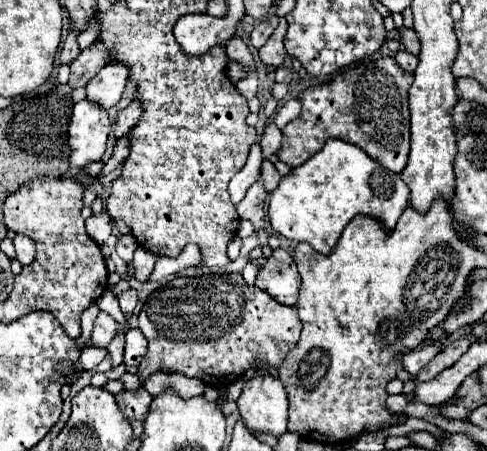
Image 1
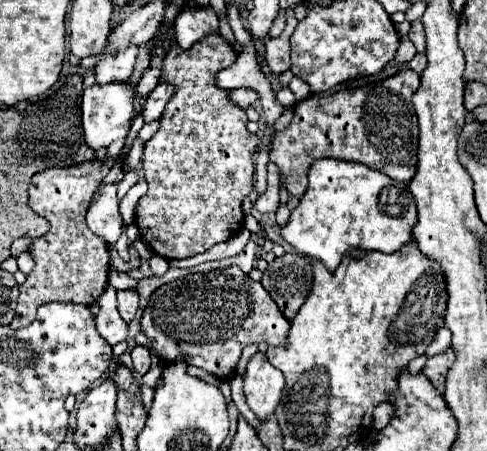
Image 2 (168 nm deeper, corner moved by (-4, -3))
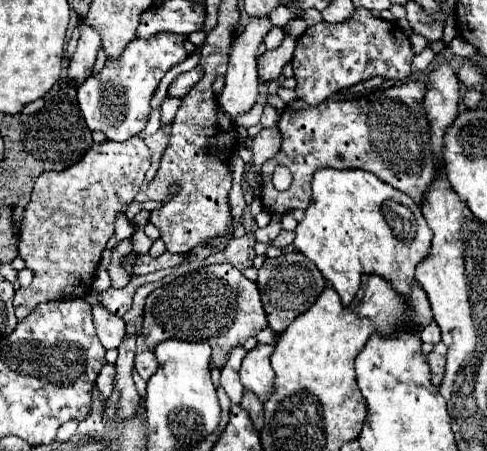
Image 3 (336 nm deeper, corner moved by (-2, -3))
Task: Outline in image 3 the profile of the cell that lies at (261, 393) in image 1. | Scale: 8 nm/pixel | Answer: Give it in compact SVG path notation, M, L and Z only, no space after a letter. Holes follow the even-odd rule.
M255 346L247 352L241 366L241 384L257 394L261 402L267 402L267 398L275 392L275 374L269 364L271 352L273 346Z

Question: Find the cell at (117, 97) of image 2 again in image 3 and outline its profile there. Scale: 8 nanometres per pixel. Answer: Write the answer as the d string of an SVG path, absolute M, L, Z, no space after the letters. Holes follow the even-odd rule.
M159 32L147 40L137 38L127 46L121 58L107 60L105 68L97 76L87 78L87 82L77 88L77 102L89 130L103 132L107 140L115 142L125 142L137 136L149 120L149 100L157 84L171 66L187 58L183 40L185 38L179 34L167 32Z

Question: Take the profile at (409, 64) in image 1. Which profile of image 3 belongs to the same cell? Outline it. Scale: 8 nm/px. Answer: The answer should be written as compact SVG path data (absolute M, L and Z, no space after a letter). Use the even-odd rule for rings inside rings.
M427 46L421 54L415 56L415 60L413 60L413 64L411 64L411 70L413 70L413 72L423 72L423 70L433 62L433 58L435 58L435 52L431 50L431 46Z

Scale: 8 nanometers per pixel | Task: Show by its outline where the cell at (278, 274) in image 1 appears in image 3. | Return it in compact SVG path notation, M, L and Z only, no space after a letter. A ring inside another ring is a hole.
M289 252L279 258L265 260L265 264L259 268L257 286L261 290L261 302L267 312L269 326L277 334L281 334L299 314L303 314L305 310L311 308L311 304L317 300L317 296L325 288L325 280L309 258L305 258L299 252Z

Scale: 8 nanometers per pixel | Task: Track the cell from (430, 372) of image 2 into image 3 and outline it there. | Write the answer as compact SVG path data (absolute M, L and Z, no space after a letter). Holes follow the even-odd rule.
M439 342L439 346L435 346L433 352L427 356L427 362L431 366L431 382L435 386L441 386L441 380L445 374L445 354L447 354L447 346Z

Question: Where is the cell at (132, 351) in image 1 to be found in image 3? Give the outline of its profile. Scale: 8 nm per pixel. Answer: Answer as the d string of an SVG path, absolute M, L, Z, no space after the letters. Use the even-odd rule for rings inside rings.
M145 350L145 352L137 354L137 356L135 356L135 370L139 372L139 376L141 376L143 380L149 380L149 378L155 374L155 370L157 370L155 354L153 354L151 350Z

